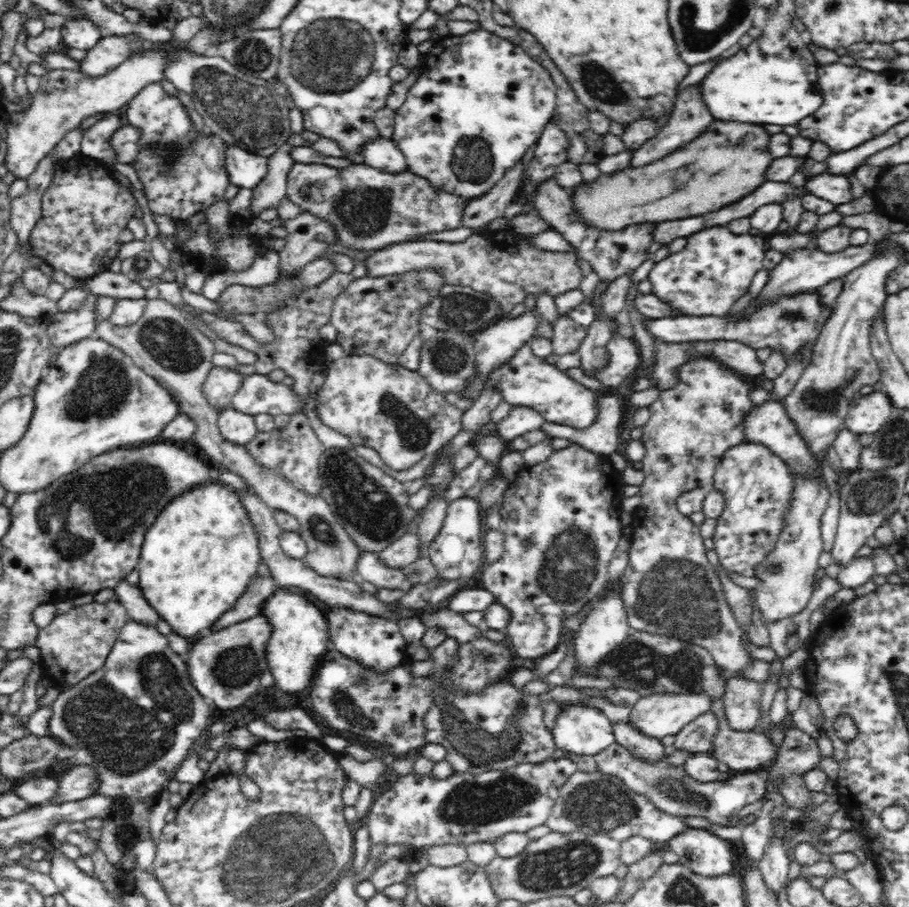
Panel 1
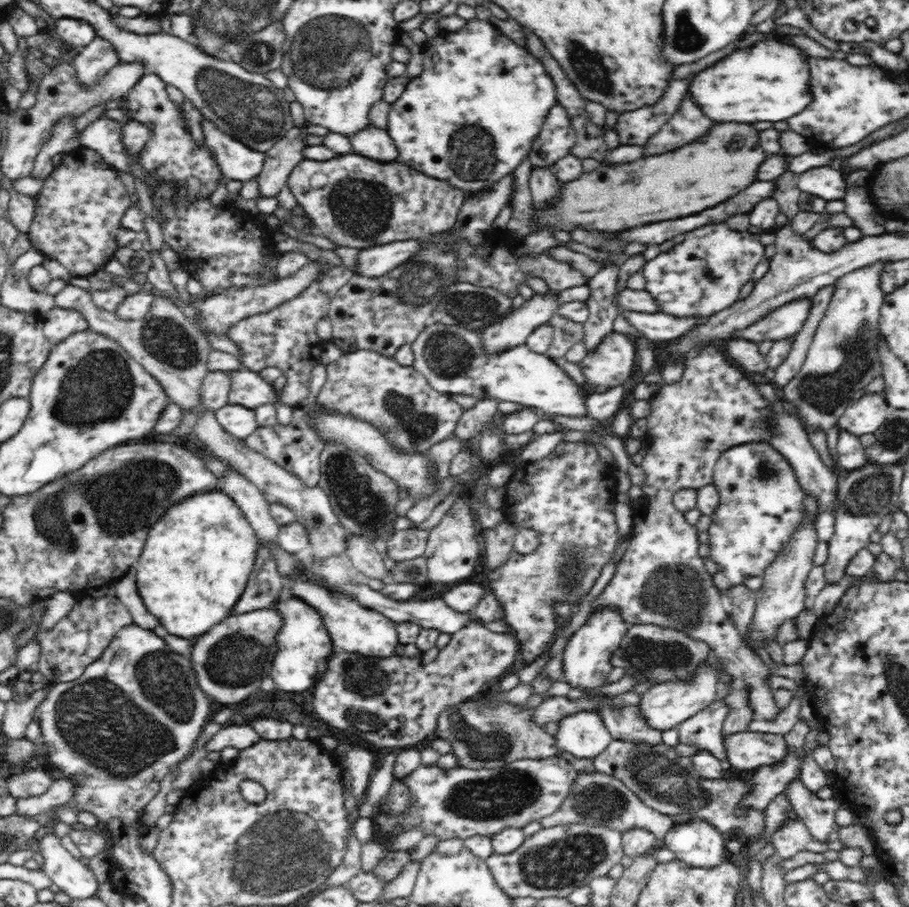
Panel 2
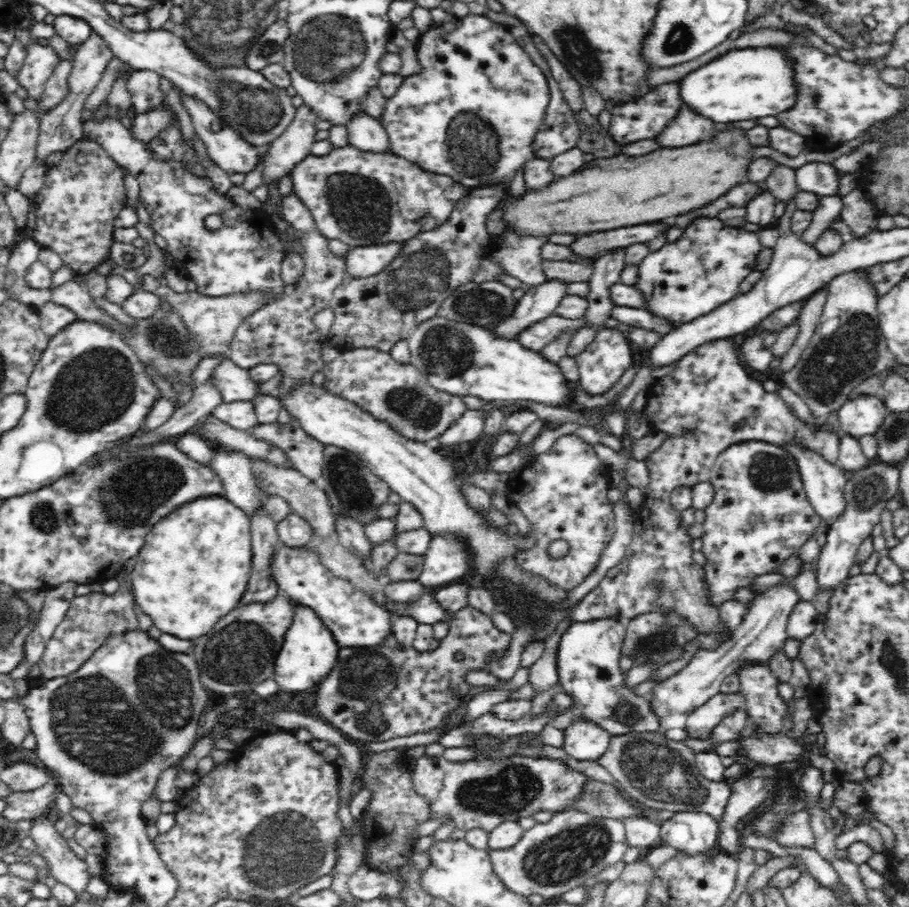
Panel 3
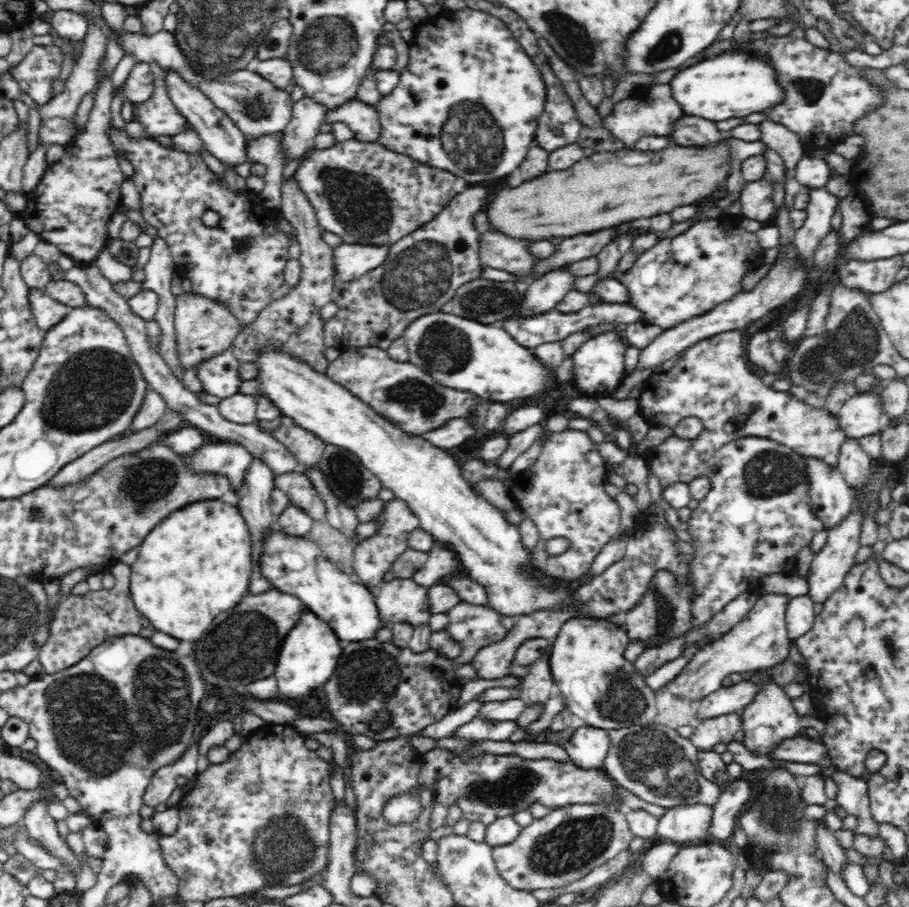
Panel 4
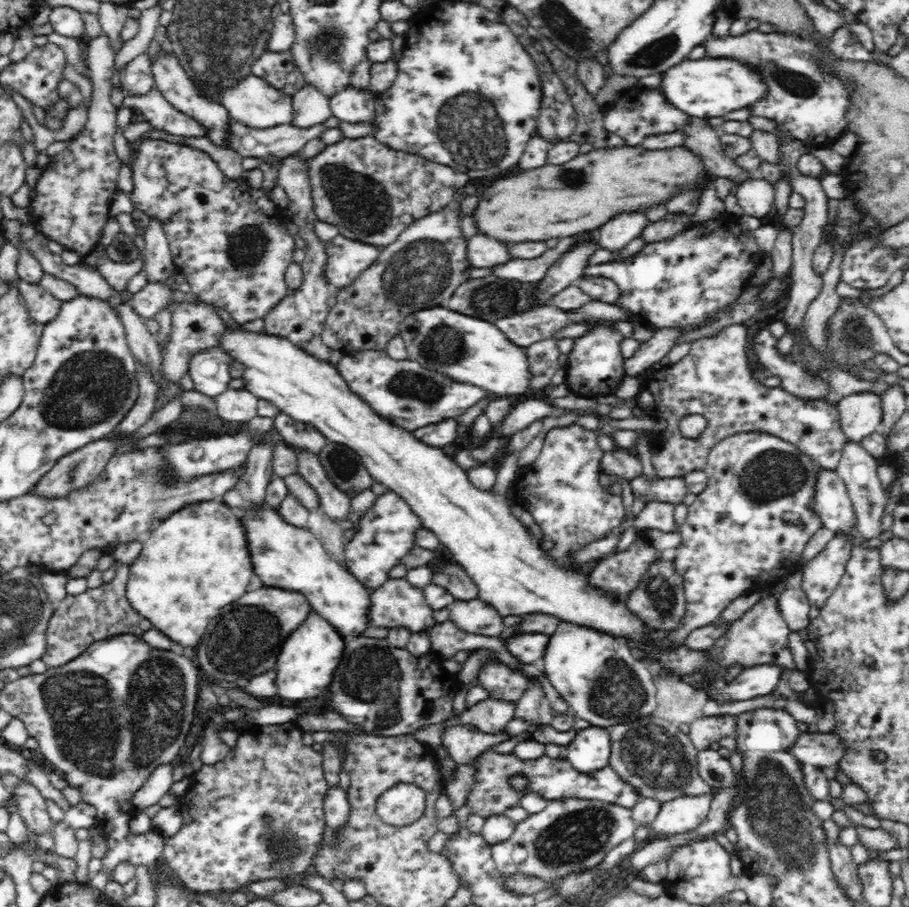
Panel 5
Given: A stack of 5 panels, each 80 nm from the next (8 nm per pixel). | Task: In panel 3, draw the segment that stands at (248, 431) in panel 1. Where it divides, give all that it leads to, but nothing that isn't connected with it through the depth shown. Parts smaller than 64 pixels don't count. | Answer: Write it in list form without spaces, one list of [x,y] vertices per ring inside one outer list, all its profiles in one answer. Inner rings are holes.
[[[235,399],[216,406],[213,415],[236,430],[250,431],[259,424],[255,406],[249,399]]]

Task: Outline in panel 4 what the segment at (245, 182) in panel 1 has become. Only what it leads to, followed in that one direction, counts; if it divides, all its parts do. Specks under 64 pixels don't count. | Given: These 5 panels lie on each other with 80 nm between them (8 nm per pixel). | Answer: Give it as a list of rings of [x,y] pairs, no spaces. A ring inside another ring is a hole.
[[[169,71],[165,73],[166,89],[168,95],[182,116],[187,118],[192,129],[199,135],[199,138],[204,141],[206,150],[215,156],[221,163],[230,165],[246,164],[249,162],[247,151],[247,138],[231,121],[231,118],[226,116],[223,110],[220,110],[214,103],[197,88],[186,83],[178,73]]]

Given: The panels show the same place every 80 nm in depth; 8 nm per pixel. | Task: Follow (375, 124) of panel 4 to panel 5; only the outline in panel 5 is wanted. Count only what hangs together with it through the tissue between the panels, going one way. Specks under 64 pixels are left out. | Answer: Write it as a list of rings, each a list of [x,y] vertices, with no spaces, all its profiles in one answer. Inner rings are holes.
[[[350,84],[329,99],[331,113],[341,121],[373,124],[375,97],[372,91],[358,90]]]

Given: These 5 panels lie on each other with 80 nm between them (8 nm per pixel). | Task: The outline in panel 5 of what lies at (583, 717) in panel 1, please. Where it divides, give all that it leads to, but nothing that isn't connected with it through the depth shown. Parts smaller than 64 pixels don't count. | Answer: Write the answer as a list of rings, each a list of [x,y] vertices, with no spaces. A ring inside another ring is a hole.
[[[592,726],[578,730],[564,752],[564,759],[580,773],[592,773],[609,766],[610,756],[608,731]]]

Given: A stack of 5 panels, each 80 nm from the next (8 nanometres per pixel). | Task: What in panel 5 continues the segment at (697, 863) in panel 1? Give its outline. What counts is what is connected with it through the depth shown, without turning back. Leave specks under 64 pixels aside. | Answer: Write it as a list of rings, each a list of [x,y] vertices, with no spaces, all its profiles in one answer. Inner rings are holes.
[[[680,794],[674,799],[661,803],[658,816],[652,822],[653,831],[662,835],[682,834],[686,830],[694,830],[706,818],[712,795]]]

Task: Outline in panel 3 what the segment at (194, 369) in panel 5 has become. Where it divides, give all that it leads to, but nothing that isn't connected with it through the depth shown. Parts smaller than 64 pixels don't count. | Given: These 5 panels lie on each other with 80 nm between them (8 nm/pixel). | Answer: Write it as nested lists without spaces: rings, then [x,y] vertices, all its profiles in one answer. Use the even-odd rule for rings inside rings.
[[[229,357],[222,358],[210,379],[220,389],[222,402],[234,402],[235,399],[249,399],[250,402],[254,402],[254,398],[259,396],[260,382],[252,380],[248,369],[240,368]]]

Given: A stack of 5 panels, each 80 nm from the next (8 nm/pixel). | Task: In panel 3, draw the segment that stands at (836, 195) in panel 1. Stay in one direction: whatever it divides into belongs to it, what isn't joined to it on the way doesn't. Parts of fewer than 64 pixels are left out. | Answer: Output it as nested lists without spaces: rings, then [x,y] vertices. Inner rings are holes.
[[[806,163],[795,170],[796,184],[800,191],[834,196],[838,192],[839,173],[830,163]]]

